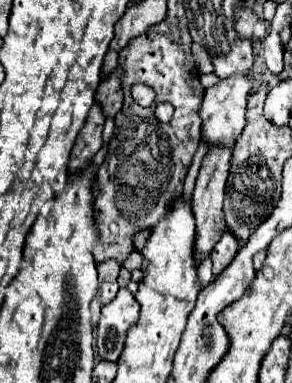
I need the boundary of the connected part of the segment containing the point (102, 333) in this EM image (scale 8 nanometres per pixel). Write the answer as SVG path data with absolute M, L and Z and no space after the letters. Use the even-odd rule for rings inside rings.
M119 289L117 297L101 311L97 327L97 351L105 361L117 361L127 339L127 331L139 319L139 303L129 289Z

